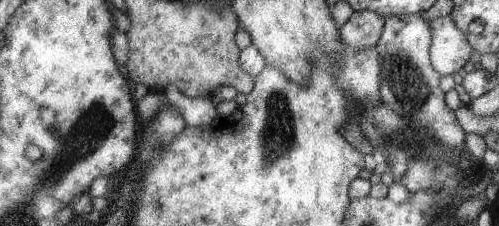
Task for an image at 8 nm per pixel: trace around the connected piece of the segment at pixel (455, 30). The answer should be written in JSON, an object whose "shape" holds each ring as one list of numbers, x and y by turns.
{"shape":[[452,16,429,20,433,28,431,56,434,66,442,76,459,73,466,62,475,61,477,53,468,37,458,28]]}

